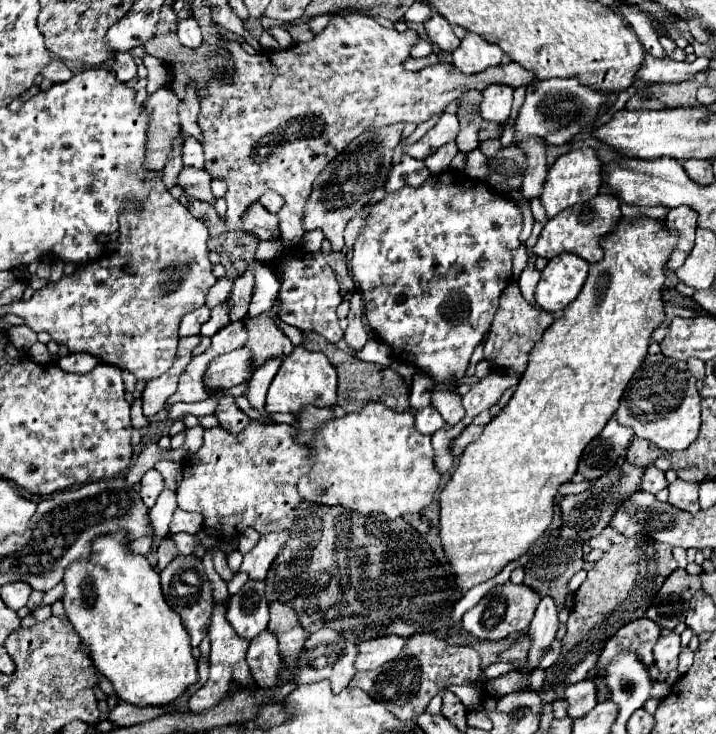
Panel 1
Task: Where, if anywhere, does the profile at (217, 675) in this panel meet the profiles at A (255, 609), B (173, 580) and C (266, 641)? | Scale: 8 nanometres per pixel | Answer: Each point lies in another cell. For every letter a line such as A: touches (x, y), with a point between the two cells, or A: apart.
A: touches (233, 626)
B: touches (210, 619)
C: touches (248, 664)

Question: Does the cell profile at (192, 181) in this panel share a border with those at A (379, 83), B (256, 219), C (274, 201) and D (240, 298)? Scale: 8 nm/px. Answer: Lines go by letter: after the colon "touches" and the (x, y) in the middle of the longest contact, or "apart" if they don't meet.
A: touches (208, 173)
B: apart
C: apart
D: apart

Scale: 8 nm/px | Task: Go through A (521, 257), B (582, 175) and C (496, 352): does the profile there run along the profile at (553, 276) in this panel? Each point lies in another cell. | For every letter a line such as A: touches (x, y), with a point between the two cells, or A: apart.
A: apart
B: apart
C: touches (544, 310)

